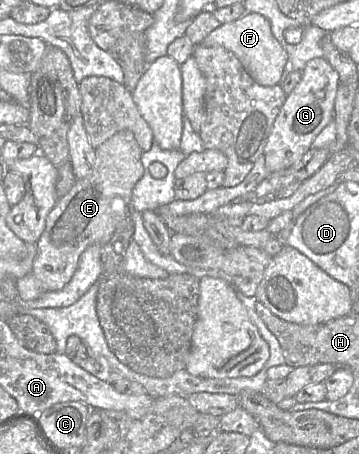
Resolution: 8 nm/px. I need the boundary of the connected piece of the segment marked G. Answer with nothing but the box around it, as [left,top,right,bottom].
[263,57,339,174]

